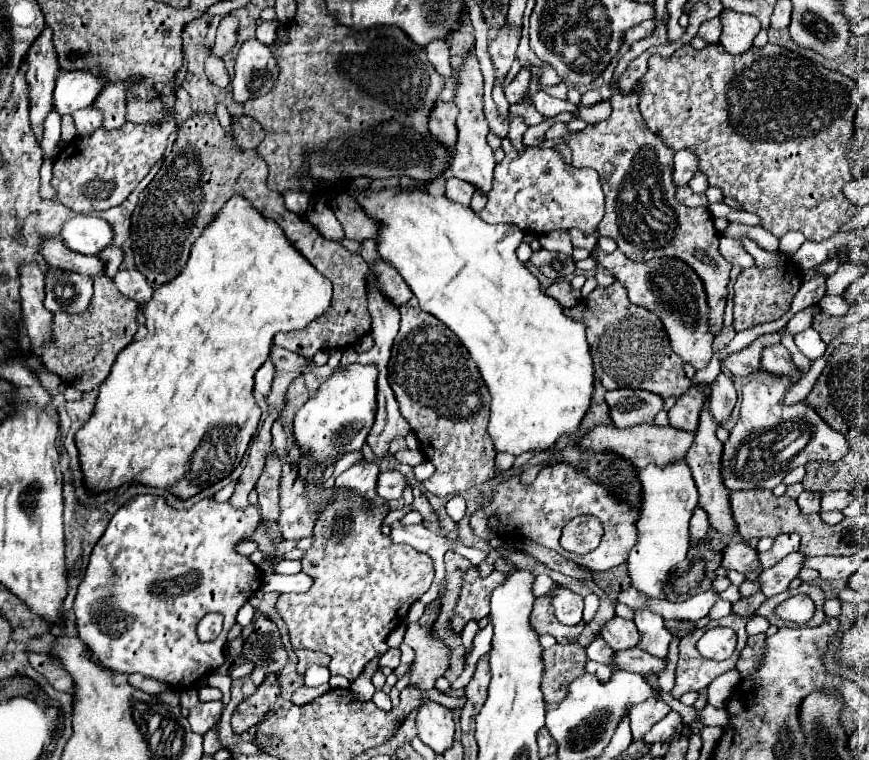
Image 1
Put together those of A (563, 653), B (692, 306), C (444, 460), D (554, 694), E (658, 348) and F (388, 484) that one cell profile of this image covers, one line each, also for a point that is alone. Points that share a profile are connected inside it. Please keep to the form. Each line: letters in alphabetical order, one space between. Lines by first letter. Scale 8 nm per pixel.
A D
B
C
E
F

